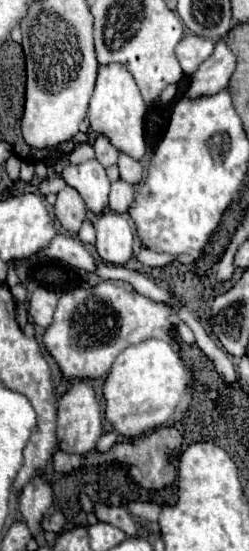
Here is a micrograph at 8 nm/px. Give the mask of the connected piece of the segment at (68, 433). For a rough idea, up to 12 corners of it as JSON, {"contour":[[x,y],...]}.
{"contour":[[89,381],[61,397],[57,439],[87,455],[101,437],[101,407]]}

